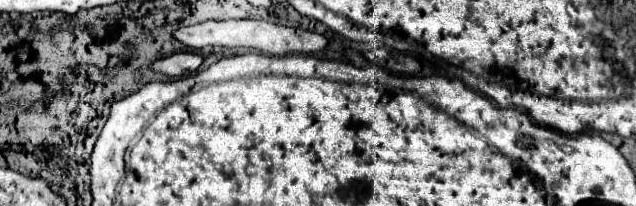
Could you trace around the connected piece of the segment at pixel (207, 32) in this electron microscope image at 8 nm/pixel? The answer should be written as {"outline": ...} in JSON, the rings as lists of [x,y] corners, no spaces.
{"outline":[[[207,20],[201,24],[175,30],[173,38],[191,50],[201,50],[205,46],[225,46],[225,48],[251,48],[251,50],[257,50],[263,54],[275,54],[275,56],[315,54],[327,46],[327,40],[321,34],[301,30],[301,28],[277,26],[267,20]]]}

